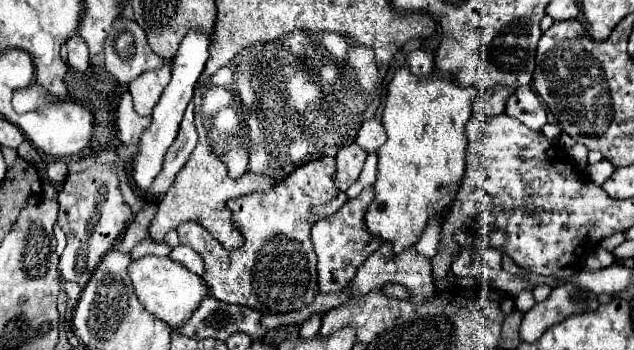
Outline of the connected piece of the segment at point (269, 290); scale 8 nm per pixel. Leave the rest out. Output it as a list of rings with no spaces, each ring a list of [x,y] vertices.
[[[321,157],[321,159],[315,159],[311,163],[297,167],[287,179],[283,179],[269,191],[245,195],[245,197],[239,197],[237,201],[233,201],[231,203],[233,221],[245,235],[245,245],[239,249],[221,247],[219,241],[205,227],[201,227],[197,223],[191,223],[191,221],[183,223],[177,229],[181,245],[195,249],[203,257],[205,273],[201,279],[205,281],[209,295],[213,295],[215,299],[219,299],[223,303],[237,303],[237,305],[257,309],[263,315],[265,313],[289,313],[289,311],[297,311],[301,307],[305,307],[305,305],[311,305],[315,295],[319,293],[317,257],[315,257],[313,243],[311,243],[311,227],[319,219],[337,213],[347,201],[347,195],[335,187],[333,173],[335,173],[335,159]]]

